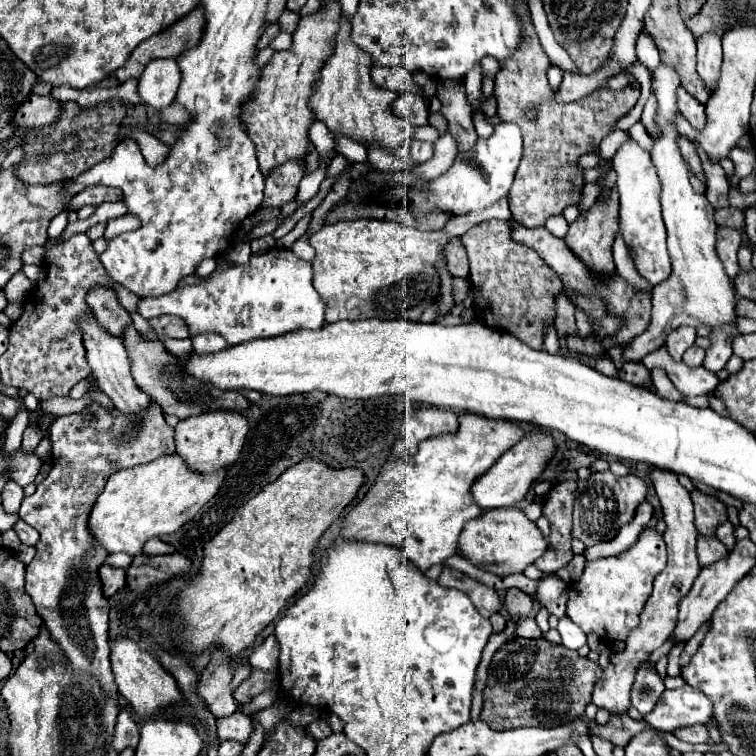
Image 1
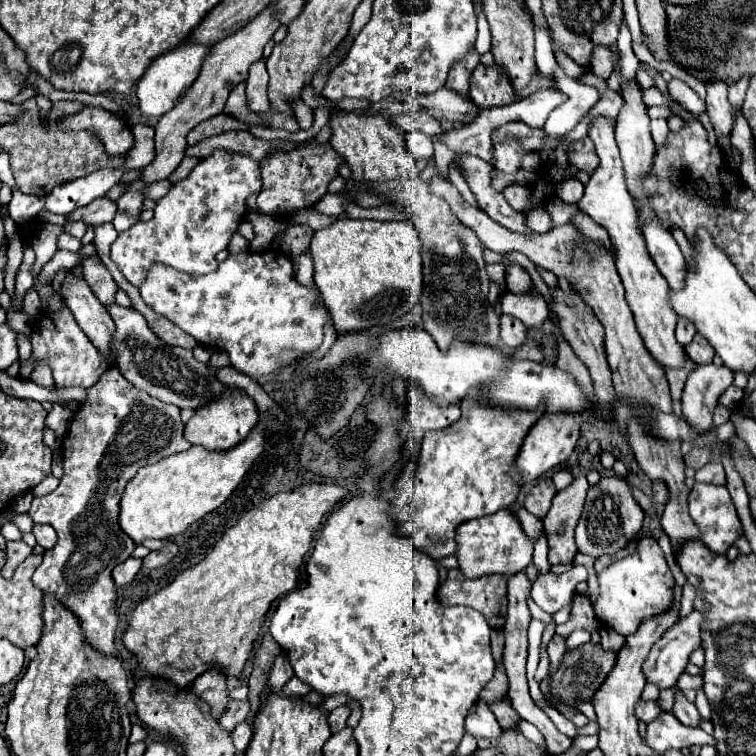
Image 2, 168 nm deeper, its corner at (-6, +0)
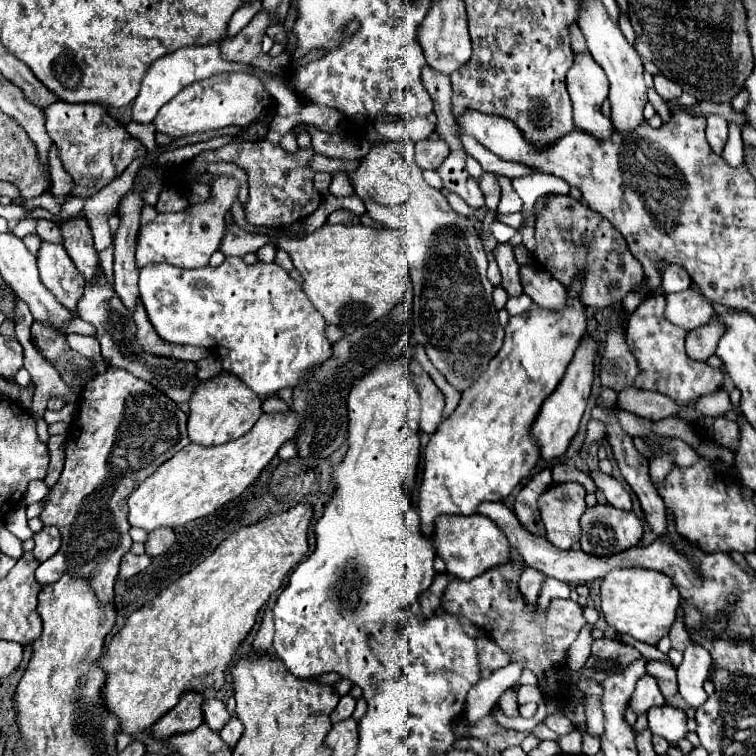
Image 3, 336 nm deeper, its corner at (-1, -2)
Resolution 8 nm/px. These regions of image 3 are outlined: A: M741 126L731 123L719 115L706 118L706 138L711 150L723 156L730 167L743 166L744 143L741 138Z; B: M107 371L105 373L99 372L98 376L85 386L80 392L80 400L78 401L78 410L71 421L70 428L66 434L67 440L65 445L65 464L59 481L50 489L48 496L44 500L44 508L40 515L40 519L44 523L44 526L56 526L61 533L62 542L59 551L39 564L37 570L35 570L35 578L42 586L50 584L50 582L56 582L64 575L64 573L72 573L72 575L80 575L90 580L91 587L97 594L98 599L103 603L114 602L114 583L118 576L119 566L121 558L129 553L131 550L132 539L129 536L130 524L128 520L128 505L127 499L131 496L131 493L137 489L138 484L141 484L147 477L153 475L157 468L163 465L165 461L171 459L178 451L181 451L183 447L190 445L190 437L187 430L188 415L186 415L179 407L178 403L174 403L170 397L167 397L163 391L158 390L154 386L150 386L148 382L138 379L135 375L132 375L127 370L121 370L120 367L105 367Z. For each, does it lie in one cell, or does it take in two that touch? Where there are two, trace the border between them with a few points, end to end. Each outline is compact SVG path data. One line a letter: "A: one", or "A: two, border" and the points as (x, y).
A: two, border (728, 122), (727, 138), (721, 152), (722, 155)
B: one

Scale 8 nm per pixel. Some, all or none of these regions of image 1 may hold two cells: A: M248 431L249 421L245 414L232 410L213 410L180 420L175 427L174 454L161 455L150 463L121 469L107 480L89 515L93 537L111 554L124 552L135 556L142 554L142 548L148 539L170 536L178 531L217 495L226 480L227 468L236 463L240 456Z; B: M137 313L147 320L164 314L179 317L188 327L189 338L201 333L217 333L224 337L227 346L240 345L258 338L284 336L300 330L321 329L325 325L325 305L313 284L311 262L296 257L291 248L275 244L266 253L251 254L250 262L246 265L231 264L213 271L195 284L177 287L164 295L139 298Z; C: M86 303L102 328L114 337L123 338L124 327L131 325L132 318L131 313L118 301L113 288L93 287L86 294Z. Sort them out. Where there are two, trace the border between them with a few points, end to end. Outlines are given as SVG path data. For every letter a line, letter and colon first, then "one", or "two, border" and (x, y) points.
A: two, border (175, 451), (193, 470), (198, 472), (205, 473), (223, 467), (226, 468)
B: one
C: one

